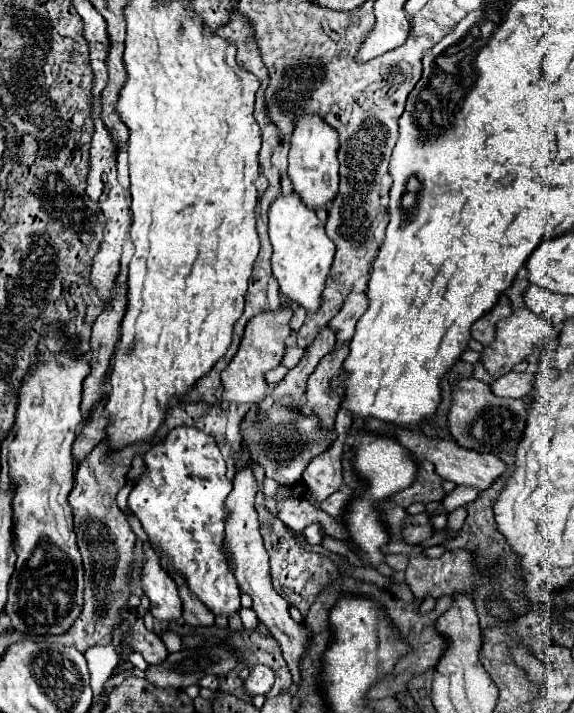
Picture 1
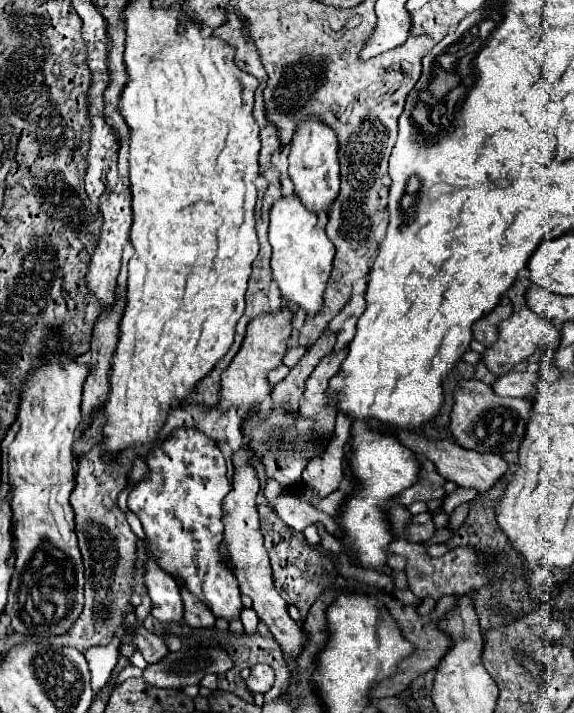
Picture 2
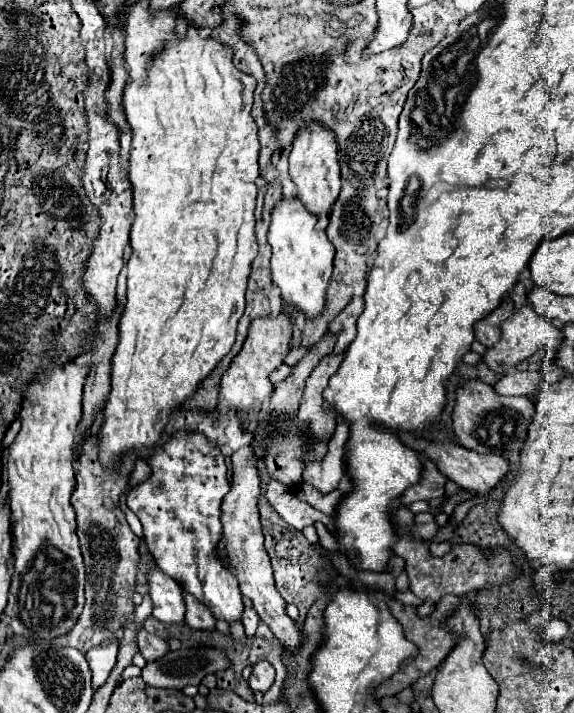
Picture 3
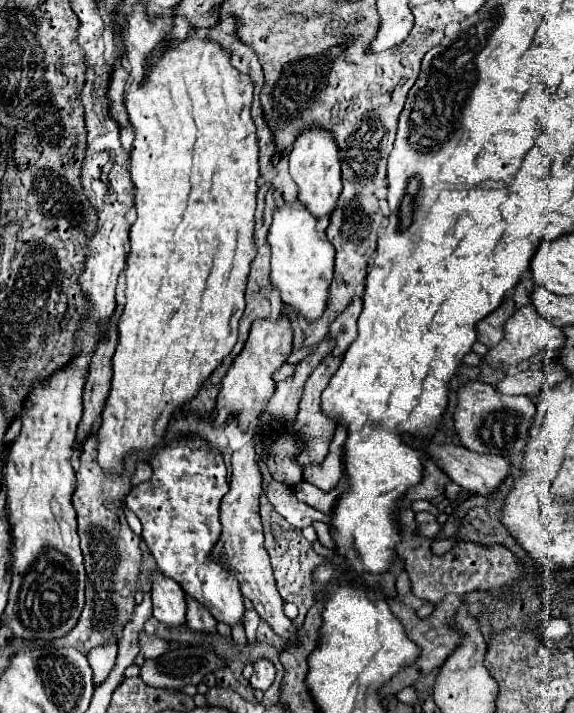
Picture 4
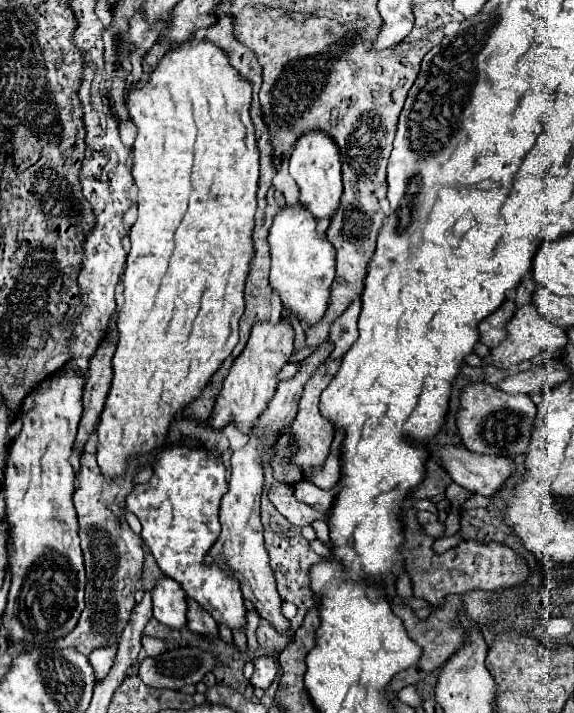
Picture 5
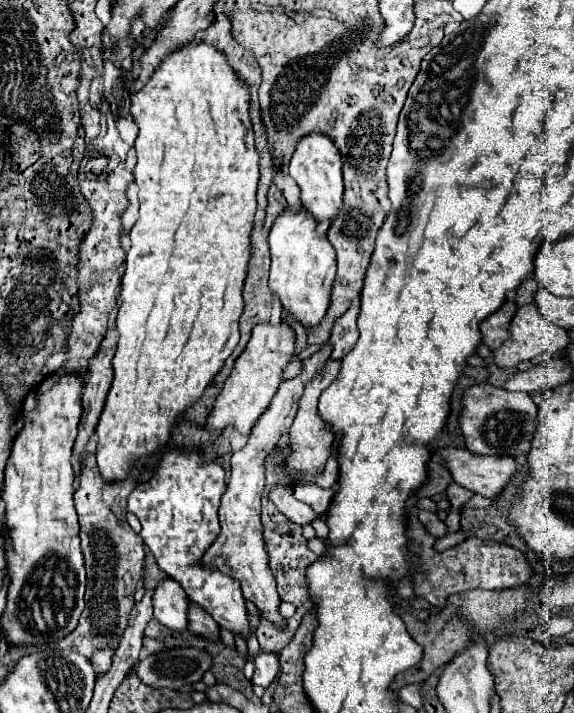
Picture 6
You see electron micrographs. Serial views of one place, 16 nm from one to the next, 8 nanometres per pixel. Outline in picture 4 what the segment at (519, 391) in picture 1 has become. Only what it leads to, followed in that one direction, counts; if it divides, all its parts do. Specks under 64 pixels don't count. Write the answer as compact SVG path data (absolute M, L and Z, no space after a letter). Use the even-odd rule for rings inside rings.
M526 370L526 372L510 372L504 380L500 380L496 384L496 390L500 390L500 394L510 394L510 396L532 396L538 394L542 388L542 384L546 382L548 372L546 370Z

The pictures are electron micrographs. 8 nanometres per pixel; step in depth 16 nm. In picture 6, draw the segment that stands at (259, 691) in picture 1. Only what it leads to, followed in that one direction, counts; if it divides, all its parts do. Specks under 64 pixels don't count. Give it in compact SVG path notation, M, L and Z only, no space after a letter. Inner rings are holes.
M272 652L260 654L260 656L256 656L254 664L256 664L256 670L254 670L254 676L252 676L252 684L268 688L274 682L278 668L280 668L278 654L272 654Z

